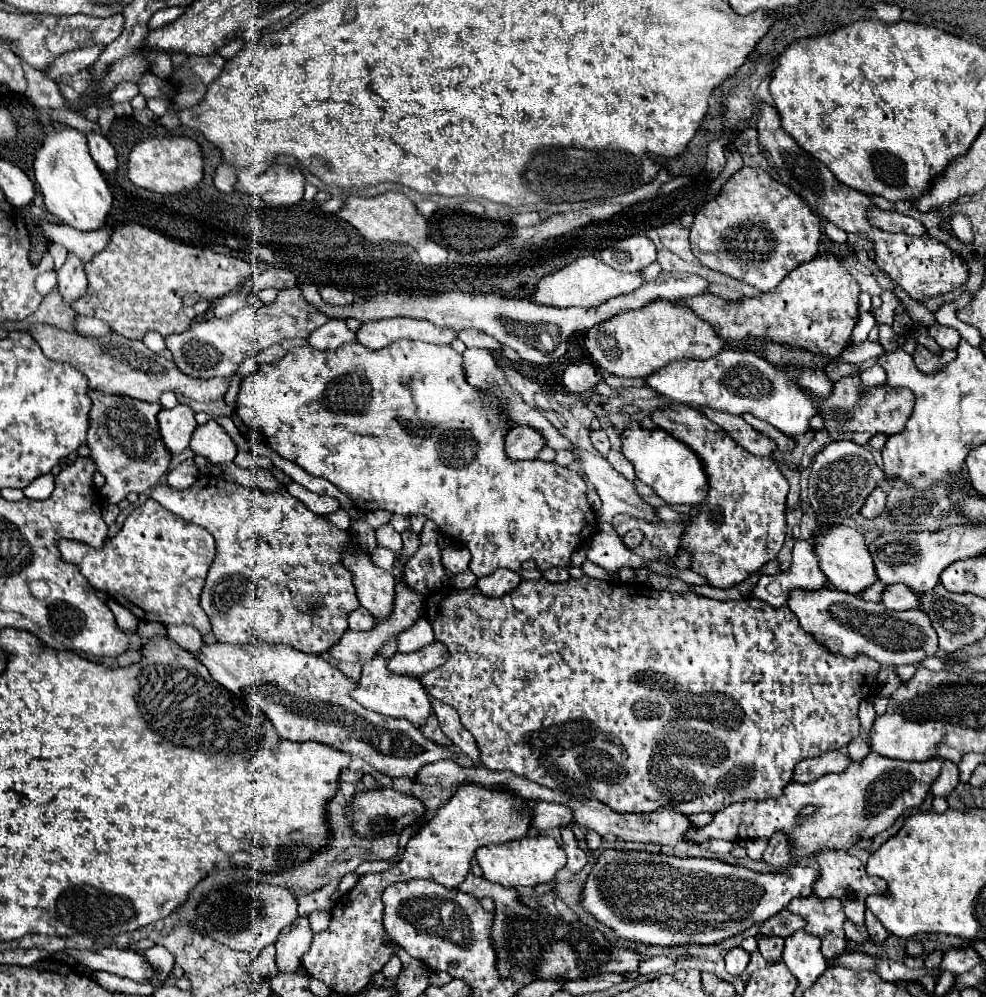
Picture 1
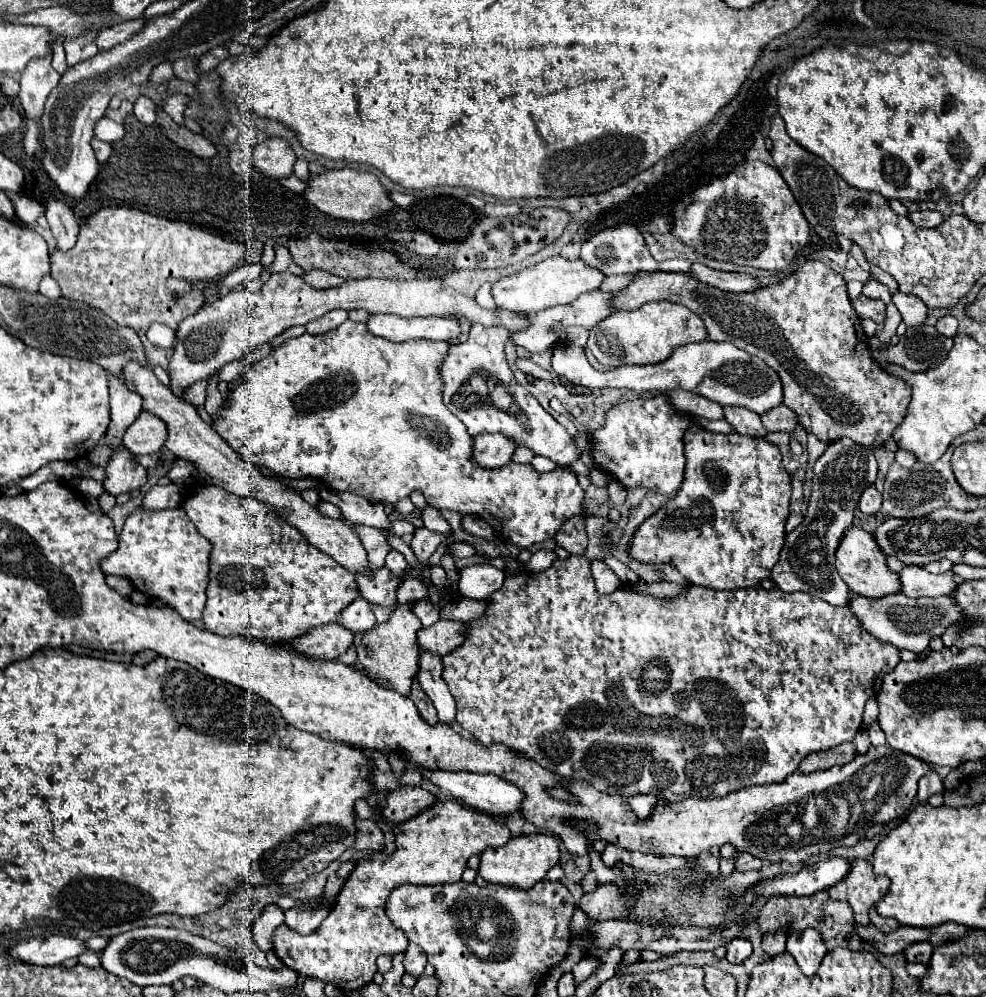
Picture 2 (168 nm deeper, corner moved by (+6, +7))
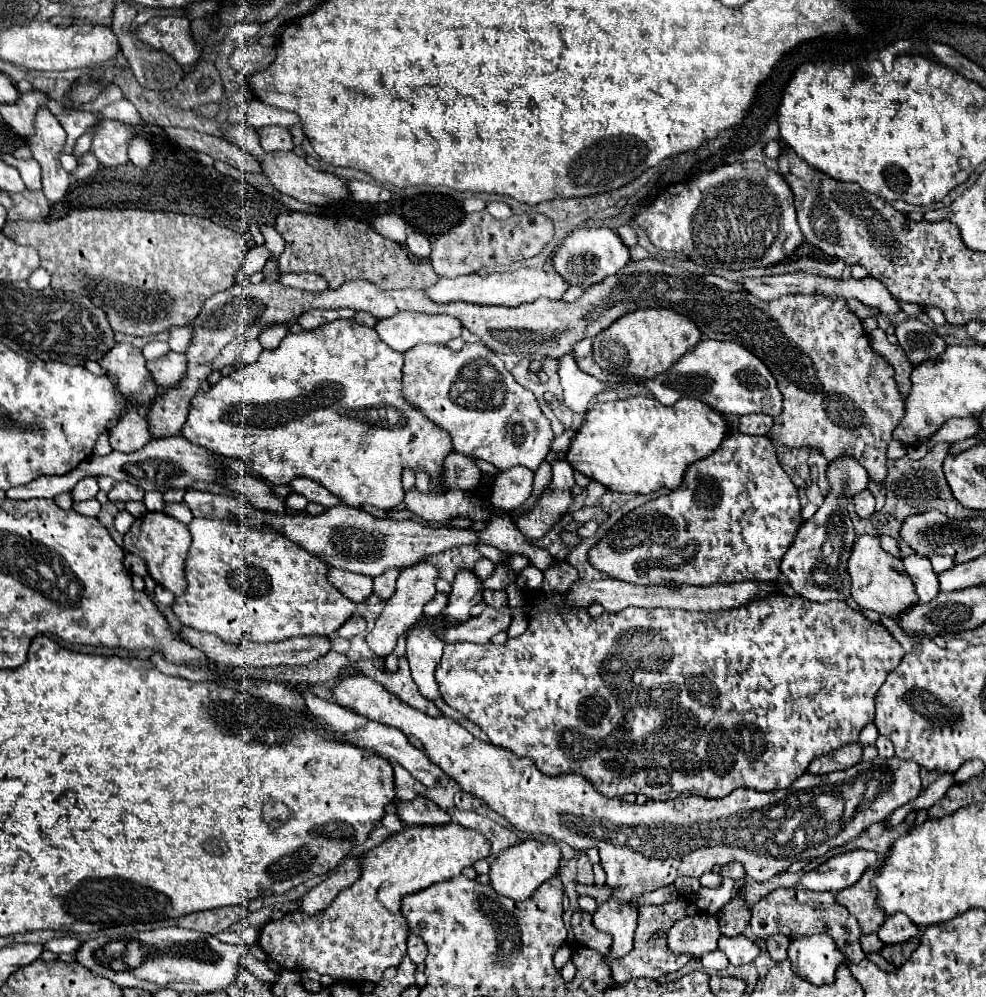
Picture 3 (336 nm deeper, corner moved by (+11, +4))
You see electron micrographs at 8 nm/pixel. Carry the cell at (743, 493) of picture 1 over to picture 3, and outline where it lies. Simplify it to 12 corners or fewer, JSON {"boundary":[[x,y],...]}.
{"boundary":[[731,432],[589,552],[633,584],[777,580],[801,522]]}

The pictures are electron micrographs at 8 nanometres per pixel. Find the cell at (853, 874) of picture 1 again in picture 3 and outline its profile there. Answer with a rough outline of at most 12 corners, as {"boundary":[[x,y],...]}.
{"boundary":[[875,870],[835,894],[859,920],[863,934],[877,932],[885,912],[877,906]]}

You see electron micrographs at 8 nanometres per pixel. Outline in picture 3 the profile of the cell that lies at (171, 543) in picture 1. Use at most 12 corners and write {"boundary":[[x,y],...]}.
{"boundary":[[163,512],[139,516],[123,550],[175,596],[187,590],[187,526]]}

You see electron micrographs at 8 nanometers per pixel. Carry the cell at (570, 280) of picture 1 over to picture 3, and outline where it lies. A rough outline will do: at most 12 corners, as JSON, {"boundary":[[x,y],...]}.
{"boundary":[[553,268],[439,278],[433,302],[521,306],[561,300]]}

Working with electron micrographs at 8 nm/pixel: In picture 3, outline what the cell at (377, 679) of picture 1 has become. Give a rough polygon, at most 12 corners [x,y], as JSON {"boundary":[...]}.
{"boundary":[[427,562],[401,570],[369,650],[385,662],[435,596],[437,570]]}

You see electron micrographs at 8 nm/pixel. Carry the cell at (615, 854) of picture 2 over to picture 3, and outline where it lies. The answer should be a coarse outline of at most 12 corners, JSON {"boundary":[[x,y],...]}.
{"boundary":[[721,936],[719,950],[729,964],[749,964],[759,946],[747,936]]}

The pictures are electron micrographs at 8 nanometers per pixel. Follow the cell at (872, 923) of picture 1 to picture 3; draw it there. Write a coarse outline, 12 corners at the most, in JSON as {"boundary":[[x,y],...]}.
{"boundary":[[905,914],[887,916],[877,930],[885,944],[899,944],[919,934]]}

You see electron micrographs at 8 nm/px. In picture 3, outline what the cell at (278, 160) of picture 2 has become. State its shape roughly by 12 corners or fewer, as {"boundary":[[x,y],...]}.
{"boundary":[[283,126],[259,130],[265,152],[291,152],[295,148]]}

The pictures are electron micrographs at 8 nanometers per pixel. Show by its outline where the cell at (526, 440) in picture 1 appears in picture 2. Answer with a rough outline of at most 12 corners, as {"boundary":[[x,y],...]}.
{"boundary":[[502,433],[472,441],[472,459],[482,469],[510,463],[516,445]]}

